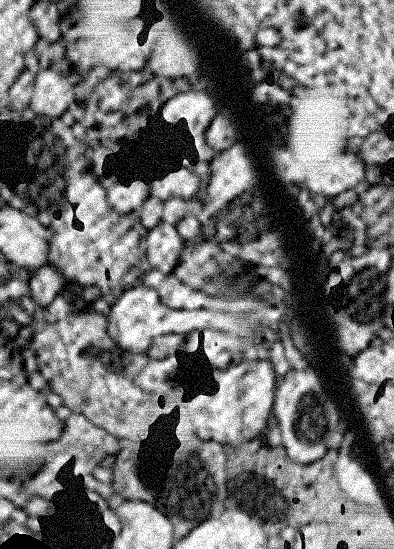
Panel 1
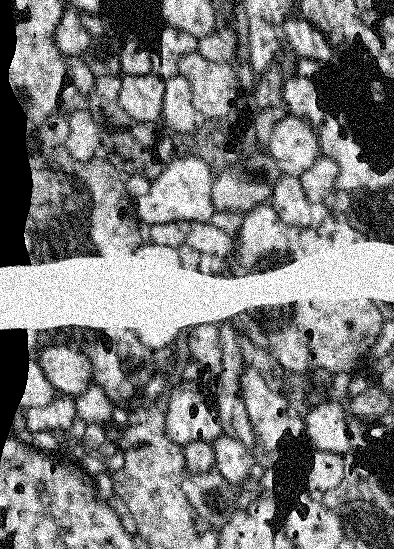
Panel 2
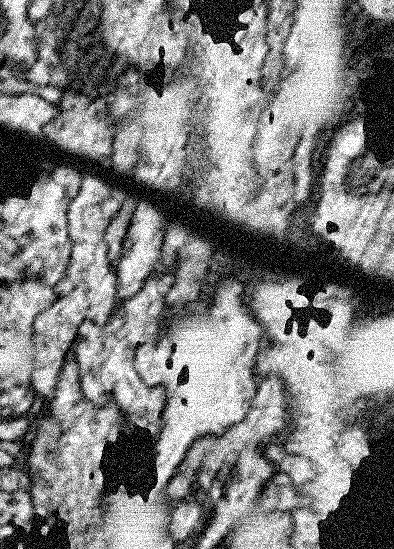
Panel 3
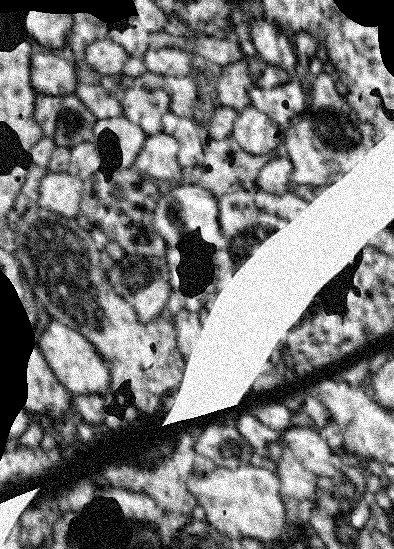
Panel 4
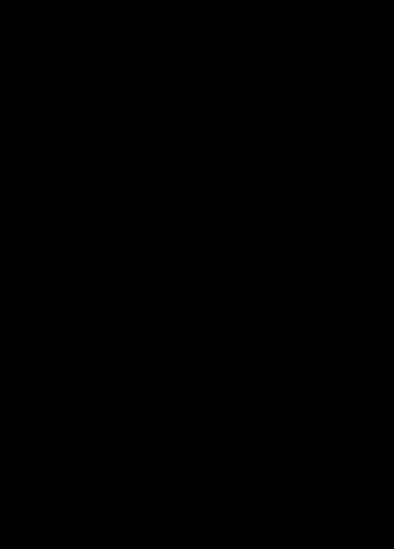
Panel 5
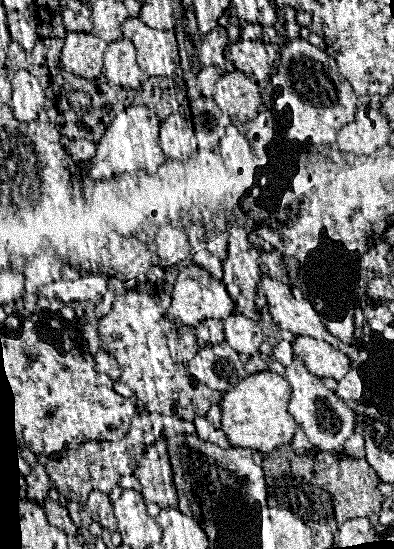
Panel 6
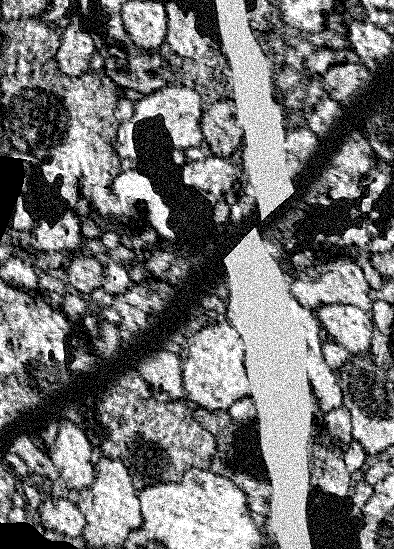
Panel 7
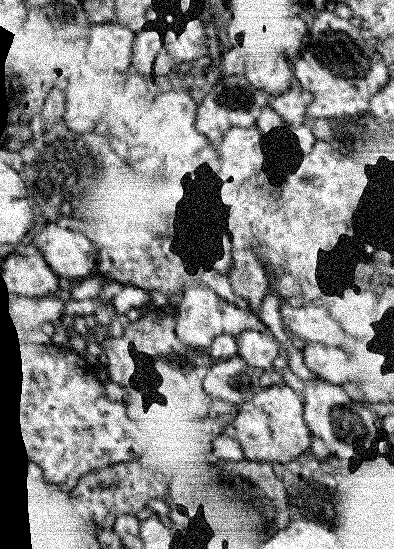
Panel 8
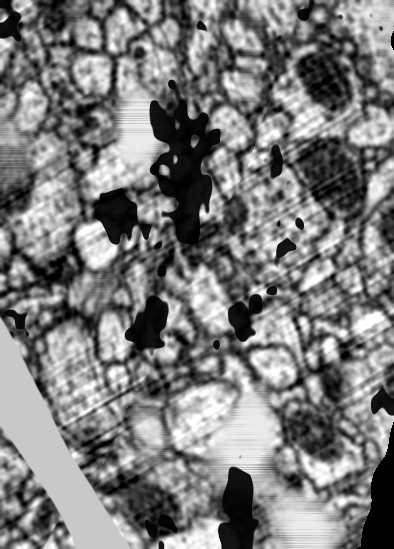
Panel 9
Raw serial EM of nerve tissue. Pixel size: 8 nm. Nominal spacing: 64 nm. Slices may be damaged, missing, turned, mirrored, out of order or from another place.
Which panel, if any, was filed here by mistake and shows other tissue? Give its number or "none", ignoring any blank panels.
3

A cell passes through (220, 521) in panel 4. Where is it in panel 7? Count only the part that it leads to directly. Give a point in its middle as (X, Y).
(212, 374)

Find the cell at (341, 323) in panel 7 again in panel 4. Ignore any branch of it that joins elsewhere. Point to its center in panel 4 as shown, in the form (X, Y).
(314, 451)

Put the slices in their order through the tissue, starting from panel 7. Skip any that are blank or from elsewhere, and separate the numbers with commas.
7, 9, 2, 6, 8, 1, 4

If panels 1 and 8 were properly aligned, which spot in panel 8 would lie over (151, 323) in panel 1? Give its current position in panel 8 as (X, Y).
(213, 322)

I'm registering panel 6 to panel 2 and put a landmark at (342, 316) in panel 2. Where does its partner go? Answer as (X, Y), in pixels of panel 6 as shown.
(349, 202)

